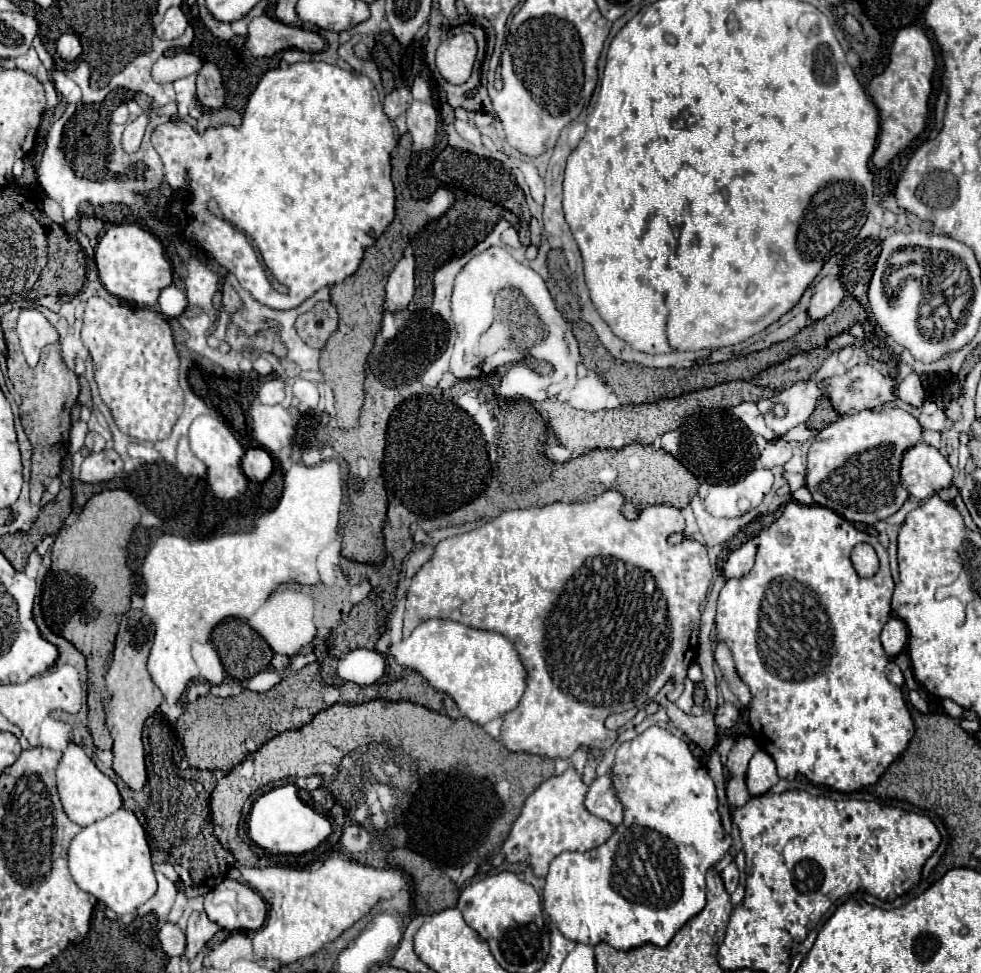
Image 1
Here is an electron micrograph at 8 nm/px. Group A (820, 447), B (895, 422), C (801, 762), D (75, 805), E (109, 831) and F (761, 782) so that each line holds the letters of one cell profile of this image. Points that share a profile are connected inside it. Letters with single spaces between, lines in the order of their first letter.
A B
C
D
E
F

